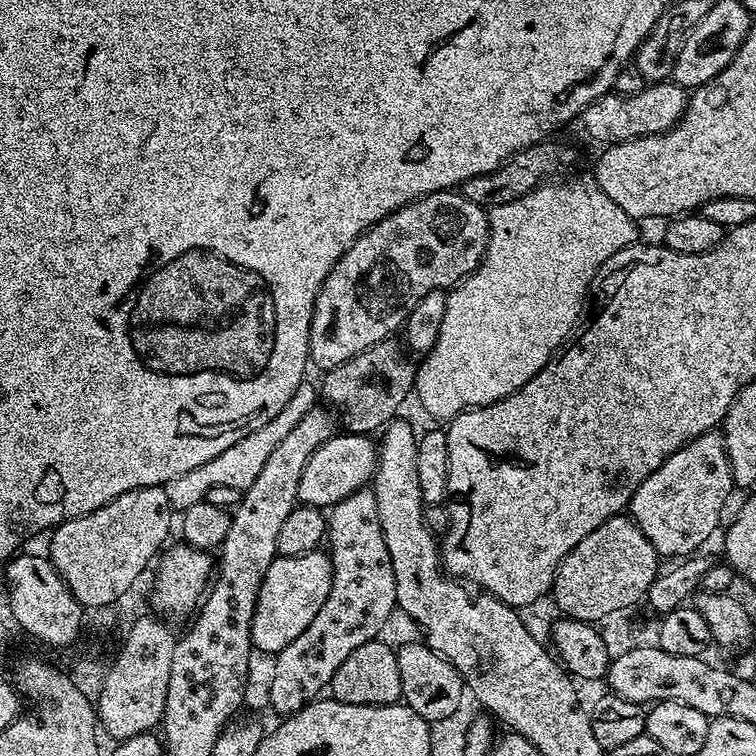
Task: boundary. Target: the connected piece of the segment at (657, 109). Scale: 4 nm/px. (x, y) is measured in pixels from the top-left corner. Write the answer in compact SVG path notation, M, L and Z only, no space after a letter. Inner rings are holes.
M652 82L633 96L609 94L592 104L587 104L582 113L584 128L600 143L600 146L617 144L643 136L653 136L674 127L684 113L685 89L675 82Z

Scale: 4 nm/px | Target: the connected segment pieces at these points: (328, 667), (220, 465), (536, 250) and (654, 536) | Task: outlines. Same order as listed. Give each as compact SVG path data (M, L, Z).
M371 487L359 488L354 494L342 498L333 504L327 513L328 530L326 548L332 558L332 585L330 594L326 594L326 602L322 602L322 610L314 617L314 622L290 642L280 652L275 653L272 664L272 681L268 684L268 700L277 712L277 717L287 718L302 710L321 695L320 692L329 687L334 678L334 670L358 650L366 642L377 639L381 635L384 623L397 611L396 583L394 582L394 566L390 562L390 550L386 548L386 538L382 536L382 522L378 520L378 502L374 498Z
M311 382L300 384L298 390L294 390L294 394L290 394L290 402L286 402L286 406L282 406L282 410L278 410L278 414L274 414L274 418L270 418L270 422L266 422L266 426L258 426L258 430L254 430L250 434L246 434L246 438L234 442L234 446L222 450L222 454L218 454L218 458L210 458L210 462L202 462L202 466L194 466L194 470L186 470L186 474L178 474L178 478L163 485L166 490L166 498L170 498L170 506L177 513L183 514L190 506L207 500L210 490L214 490L214 486L234 486L241 490L249 488L258 479L258 473L261 472L262 466L266 466L271 452L282 443L282 438L286 438L286 434L290 434L290 430L294 430L294 426L298 426L298 422L302 422L302 414L317 407L317 404L317 385L315 388Z
M572 180L569 184L548 183L552 182L541 183L522 198L518 198L514 202L506 202L488 212L488 245L480 264L469 276L465 276L455 288L451 289L447 293L448 297L443 301L446 306L446 314L442 317L442 326L438 330L434 346L421 359L424 361L419 361L414 385L414 396L420 399L425 414L433 416L436 420L441 420L441 422L453 420L468 408L481 408L487 404L493 404L514 394L522 386L526 386L526 382L530 382L530 378L534 378L534 374L538 374L542 370L542 366L546 366L546 362L550 362L550 358L568 339L572 329L580 323L582 313L586 308L586 297L589 295L596 271L610 257L618 254L618 250L629 248L631 244L637 243L637 221L628 216L626 210L622 210L622 206L618 206L612 199L606 198L606 194L602 194L602 190L595 182L588 181L587 184L584 180Z
M723 431L703 432L670 454L670 458L634 490L630 515L642 534L650 538L650 546L654 546L657 557L687 558L699 553L705 547L704 540L715 534L720 524L720 511L731 492L734 492L734 485Z

